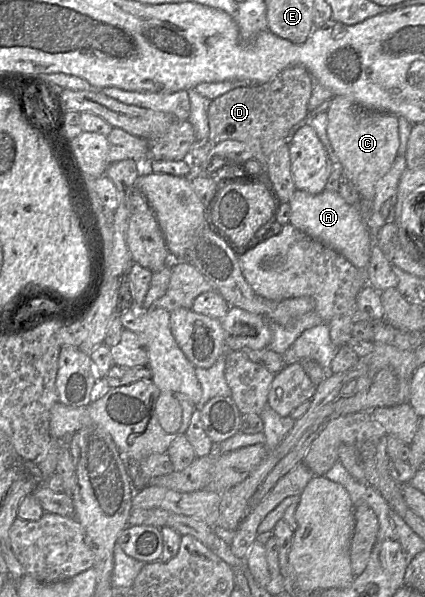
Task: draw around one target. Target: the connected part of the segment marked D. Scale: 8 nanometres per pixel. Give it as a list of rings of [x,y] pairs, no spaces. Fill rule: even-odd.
[[[294,65],[267,83],[241,86],[211,100],[208,108],[209,140],[214,144],[226,140],[244,142],[252,149],[253,159],[266,167],[269,156],[288,143],[292,127],[309,114],[312,87],[313,78],[308,70],[302,65]]]

